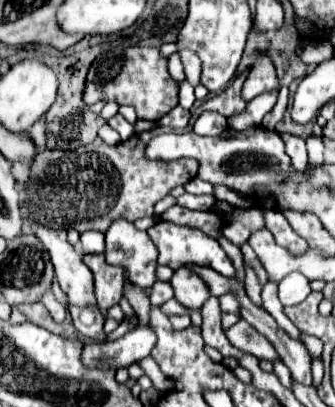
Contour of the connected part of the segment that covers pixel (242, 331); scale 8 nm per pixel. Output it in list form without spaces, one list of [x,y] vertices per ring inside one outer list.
[[[239,319],[229,331],[227,331],[229,341],[239,347],[245,353],[255,355],[257,359],[269,359],[275,361],[279,355],[273,351],[273,347],[269,347],[267,339],[263,335],[257,335],[257,331],[253,331],[253,327],[249,323],[245,323],[245,319]]]

